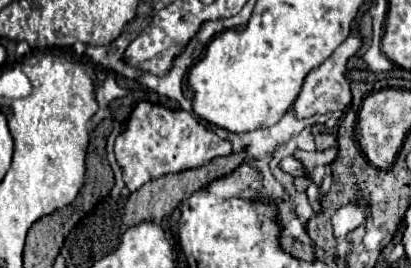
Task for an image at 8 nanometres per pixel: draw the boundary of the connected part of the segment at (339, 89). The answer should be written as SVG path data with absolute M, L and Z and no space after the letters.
M353 32L321 66L317 66L315 70L311 70L307 74L303 88L293 104L297 118L309 118L315 114L329 114L329 112L345 110L347 106L351 106L351 90L349 90L349 82L345 78L345 64L359 50L359 46L361 46L361 36L357 32Z

